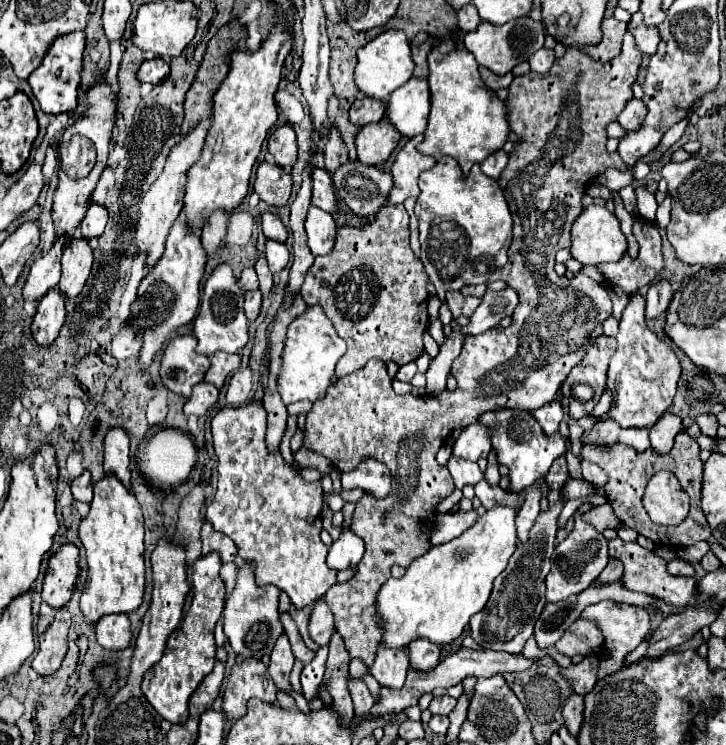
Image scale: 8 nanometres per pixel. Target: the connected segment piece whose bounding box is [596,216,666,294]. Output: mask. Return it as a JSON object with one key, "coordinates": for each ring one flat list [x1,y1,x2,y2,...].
{"coordinates":[[634,216,632,234,640,244,638,258,630,258,626,252,616,264,596,266,610,286,620,286,626,294,634,294,640,288,656,282,666,266,662,254,662,236,654,222]]}

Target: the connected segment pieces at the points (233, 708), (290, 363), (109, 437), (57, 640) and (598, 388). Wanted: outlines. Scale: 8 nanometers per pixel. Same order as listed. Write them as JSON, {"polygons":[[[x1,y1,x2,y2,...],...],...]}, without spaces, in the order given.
{"polygons":[[[254,658,242,660,232,666,228,684,222,696,222,710,230,722,240,720,246,714,246,702,260,698,268,704,276,702,276,684,268,678,268,668]],[[310,306,302,316,290,322,282,352,282,370,276,378,276,386,284,404,292,404,298,400,316,402,324,398,324,394,332,386,332,378,336,376,336,362,344,356,344,352,346,342,336,334,332,322,324,316,320,306]],[[120,426,110,428,104,438,104,472,112,476,104,476,102,480,94,482,94,500,90,502,90,512,80,520,78,528,88,558,88,578,80,598,80,610,92,624,104,614,136,610,144,596,144,516,136,496,128,490,128,448,128,432]],[[46,602,40,608,38,620,38,652,32,660,36,672,52,672,54,656,64,656,66,636,72,624,68,608,52,608]],[[600,336,598,342,586,352,580,364,572,368,568,378,562,384,562,396,572,398,574,396,574,386,586,384,594,390,592,398,582,398,582,404,586,406,586,412,592,412,594,406,598,404,604,388,606,388,606,370,612,354,616,352,616,338]]]}

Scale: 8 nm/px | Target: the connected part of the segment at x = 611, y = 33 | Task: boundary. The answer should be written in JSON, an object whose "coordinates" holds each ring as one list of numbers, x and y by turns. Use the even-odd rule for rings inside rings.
{"coordinates":[[608,18,602,22,602,40,596,46,582,46,582,50,588,52,598,62,608,62,616,54,620,54,624,34,626,34,626,24]]}

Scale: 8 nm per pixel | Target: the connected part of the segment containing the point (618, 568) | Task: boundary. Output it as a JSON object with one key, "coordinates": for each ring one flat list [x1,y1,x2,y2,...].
{"coordinates":[[610,558,608,560,608,564,606,564,606,568,600,572,600,576,596,578,596,582,594,584,608,584,608,582,618,582,620,580,620,576,622,576,622,564,618,562,618,560,614,560,614,558]]}

